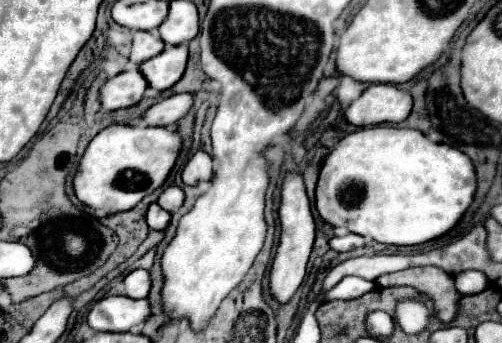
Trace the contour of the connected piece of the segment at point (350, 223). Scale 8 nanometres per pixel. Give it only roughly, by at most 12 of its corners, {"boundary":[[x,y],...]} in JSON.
{"boundary":[[388,125],[326,155],[316,209],[386,245],[448,233],[468,155]]}

